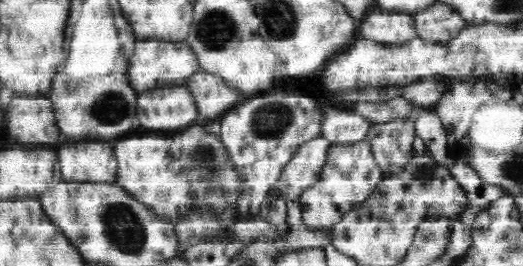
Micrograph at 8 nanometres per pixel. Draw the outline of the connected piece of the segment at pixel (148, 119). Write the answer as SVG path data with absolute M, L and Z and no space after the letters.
M168 86L137 95L136 123L148 130L176 130L196 122L198 111L185 86Z

